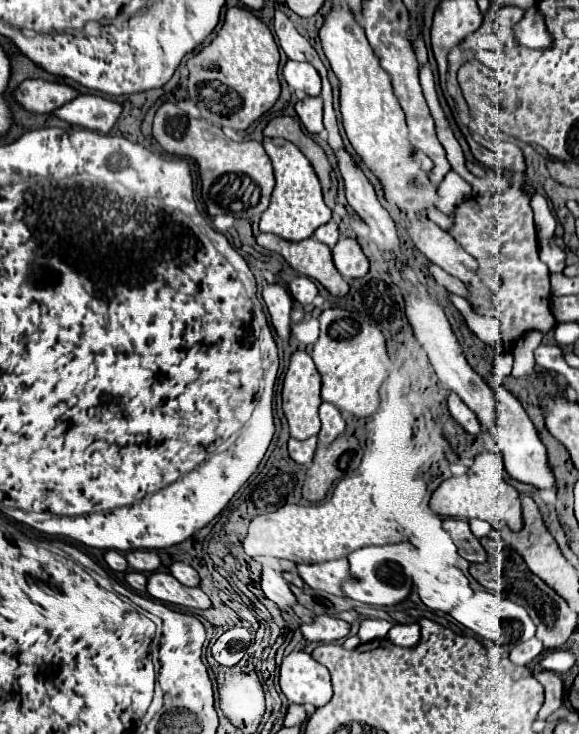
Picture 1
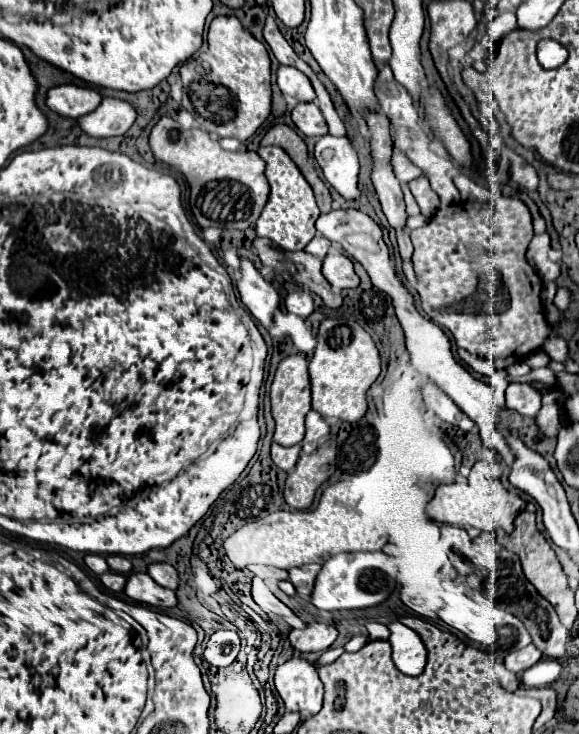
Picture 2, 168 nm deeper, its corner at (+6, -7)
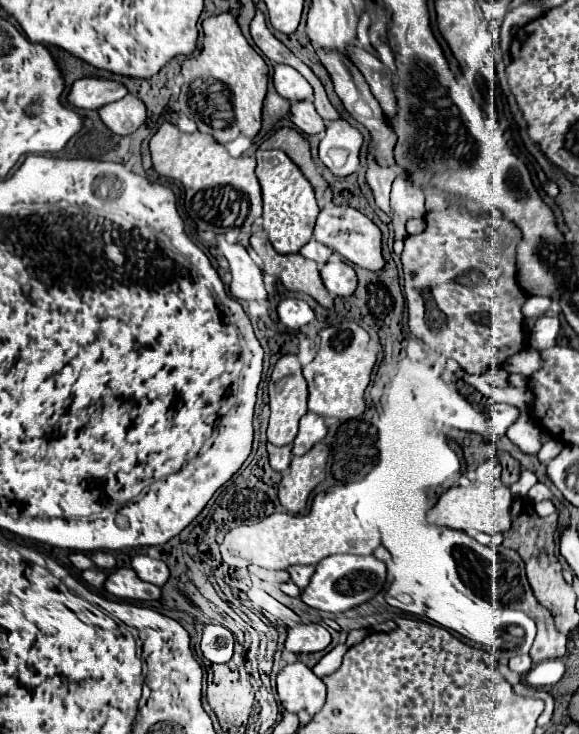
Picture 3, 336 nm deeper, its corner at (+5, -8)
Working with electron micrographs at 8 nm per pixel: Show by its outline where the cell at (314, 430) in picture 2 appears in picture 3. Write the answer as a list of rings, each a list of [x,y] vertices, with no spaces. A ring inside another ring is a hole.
[[[305,414],[299,422],[299,434],[293,442],[293,454],[303,456],[307,454],[317,442],[321,442],[327,434],[327,428],[323,424],[323,418],[317,414]]]

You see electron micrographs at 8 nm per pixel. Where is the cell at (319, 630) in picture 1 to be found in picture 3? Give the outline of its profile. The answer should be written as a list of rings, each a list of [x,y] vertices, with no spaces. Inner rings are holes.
[[[299,624],[295,628],[289,628],[285,648],[295,654],[309,654],[325,650],[331,642],[331,634],[327,628],[319,624]]]

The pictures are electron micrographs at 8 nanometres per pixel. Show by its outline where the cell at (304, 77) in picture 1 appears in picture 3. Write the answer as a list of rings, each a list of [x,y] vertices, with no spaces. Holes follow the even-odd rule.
[[[277,64],[273,70],[273,84],[277,92],[287,100],[313,100],[313,88],[291,66]]]

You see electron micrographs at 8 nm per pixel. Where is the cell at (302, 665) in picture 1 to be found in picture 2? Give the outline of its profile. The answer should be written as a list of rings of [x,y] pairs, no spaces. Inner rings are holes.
[[[292,657],[278,665],[274,683],[282,697],[286,711],[310,711],[312,715],[322,709],[324,685],[312,663],[302,657]]]

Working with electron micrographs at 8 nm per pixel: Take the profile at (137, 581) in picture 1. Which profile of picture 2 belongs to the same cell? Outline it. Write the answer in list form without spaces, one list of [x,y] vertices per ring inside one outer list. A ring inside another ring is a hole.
[[[108,571],[108,573],[102,573],[100,575],[100,581],[106,589],[114,591],[114,593],[120,593],[124,589],[124,583],[126,583],[126,577],[120,575],[120,573],[114,573],[114,571]]]

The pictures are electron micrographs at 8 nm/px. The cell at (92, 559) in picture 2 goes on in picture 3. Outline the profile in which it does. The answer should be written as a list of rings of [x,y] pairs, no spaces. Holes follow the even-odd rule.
[[[73,552],[73,554],[69,556],[69,560],[71,560],[71,564],[73,564],[75,568],[79,568],[79,570],[89,570],[89,568],[95,566],[93,560],[91,560],[87,554],[83,554],[83,552]]]

